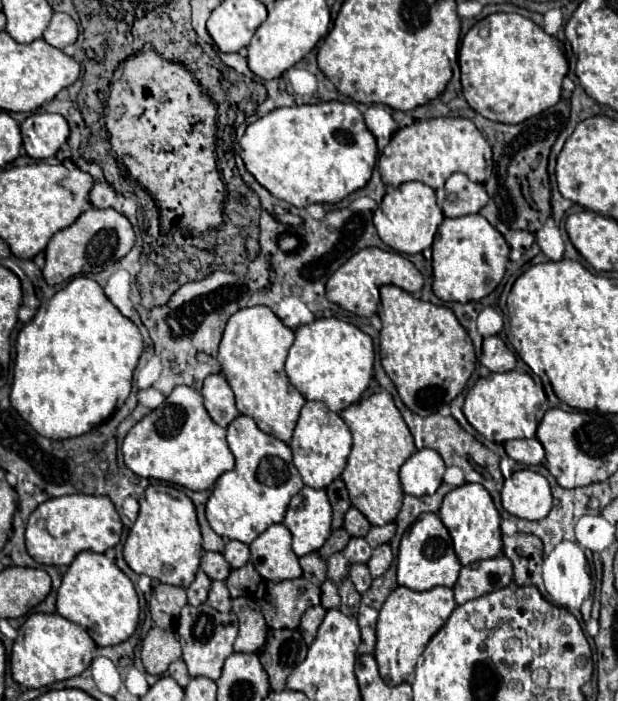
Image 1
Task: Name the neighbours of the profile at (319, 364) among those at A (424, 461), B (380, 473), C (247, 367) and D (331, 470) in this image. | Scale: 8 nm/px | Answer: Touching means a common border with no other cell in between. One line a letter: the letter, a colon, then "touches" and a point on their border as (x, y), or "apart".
A: apart
B: touches (349, 405)
C: touches (286, 372)
D: touches (325, 404)

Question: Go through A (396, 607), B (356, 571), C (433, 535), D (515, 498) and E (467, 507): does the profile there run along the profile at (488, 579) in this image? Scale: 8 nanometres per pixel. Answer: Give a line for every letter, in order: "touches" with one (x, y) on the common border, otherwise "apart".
A: touches (454, 596)
B: apart
C: touches (457, 577)
D: apart
E: touches (482, 560)

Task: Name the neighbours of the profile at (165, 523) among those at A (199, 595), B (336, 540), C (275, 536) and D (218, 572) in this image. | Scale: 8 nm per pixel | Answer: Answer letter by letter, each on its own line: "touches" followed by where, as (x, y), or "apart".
A: touches (193, 579)
B: apart
C: apart
D: touches (200, 560)

